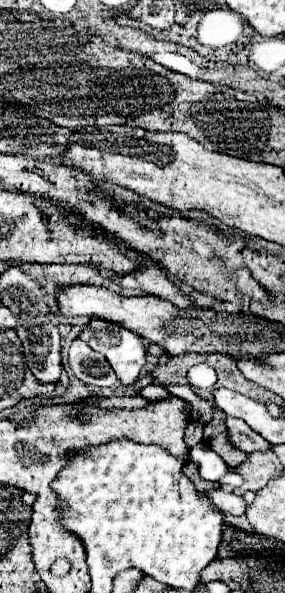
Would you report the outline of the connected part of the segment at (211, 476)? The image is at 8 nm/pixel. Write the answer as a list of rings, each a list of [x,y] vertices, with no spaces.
[[[199,442],[191,448],[191,460],[199,466],[199,476],[209,482],[217,482],[227,474],[227,466],[205,442]]]

